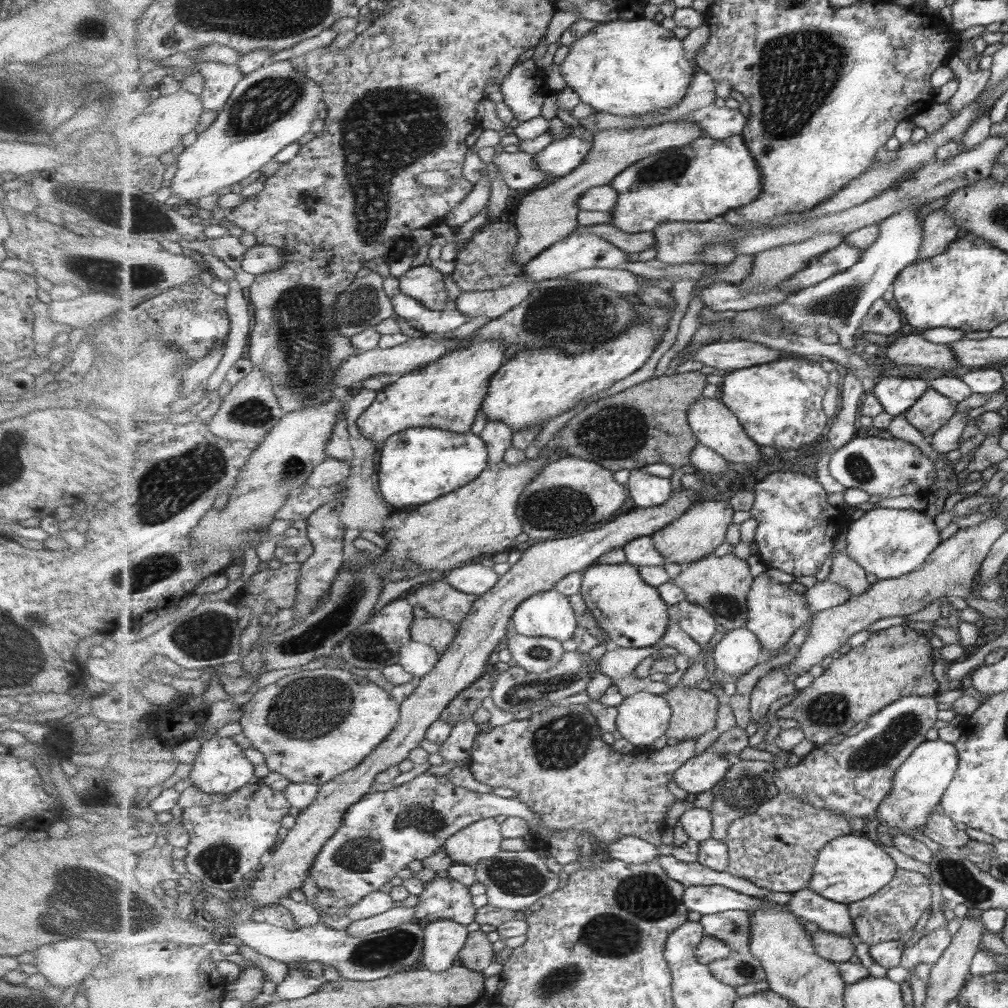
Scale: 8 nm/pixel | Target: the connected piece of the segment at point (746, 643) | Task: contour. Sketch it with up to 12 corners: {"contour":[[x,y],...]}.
{"contour":[[749,628],[731,630],[714,647],[729,680],[760,664],[763,643]]}

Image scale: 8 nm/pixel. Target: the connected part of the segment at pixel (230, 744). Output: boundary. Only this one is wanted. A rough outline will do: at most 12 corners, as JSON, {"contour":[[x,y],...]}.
{"contour":[[232,737],[202,741],[189,774],[207,794],[255,780],[255,764]]}

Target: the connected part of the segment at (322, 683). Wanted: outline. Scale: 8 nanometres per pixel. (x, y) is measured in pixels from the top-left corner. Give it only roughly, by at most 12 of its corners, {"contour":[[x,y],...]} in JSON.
{"contour":[[305,669],[243,705],[269,770],[319,786],[394,731],[369,676]]}

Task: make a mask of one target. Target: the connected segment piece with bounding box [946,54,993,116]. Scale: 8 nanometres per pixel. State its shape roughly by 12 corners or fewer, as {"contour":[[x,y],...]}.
{"contour":[[956,54],[946,65],[959,83],[949,100],[952,116],[985,92],[991,68],[969,70]]}

